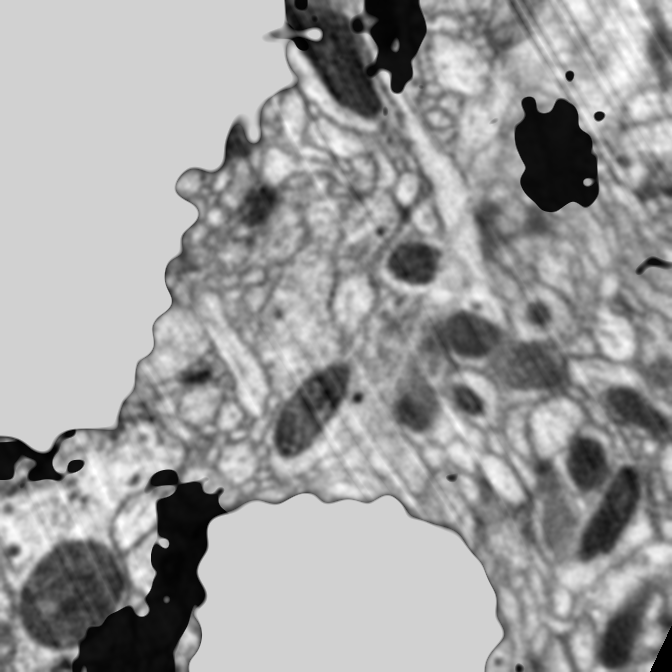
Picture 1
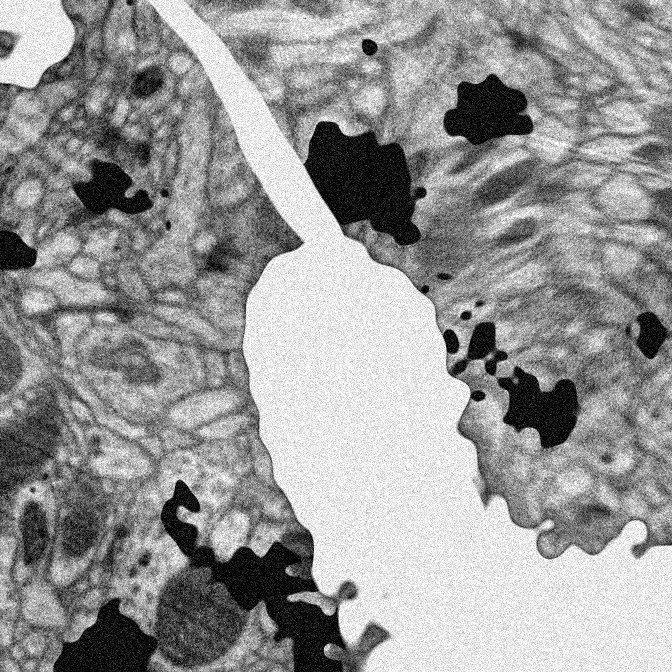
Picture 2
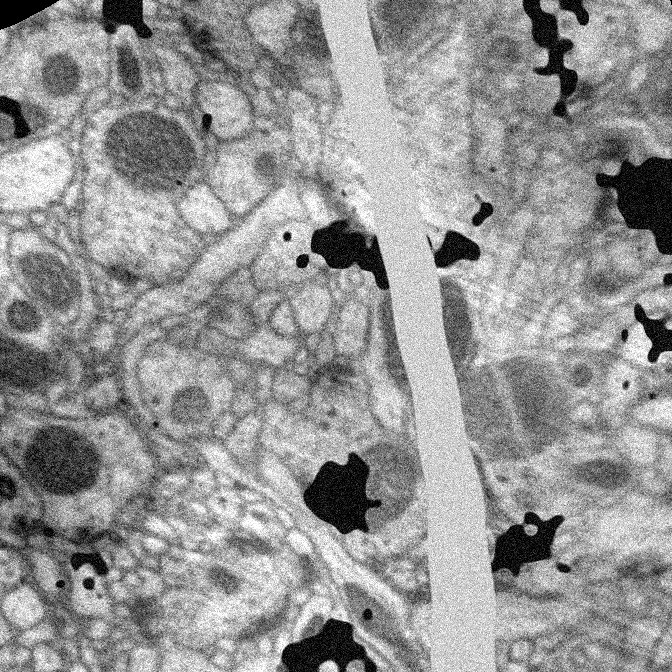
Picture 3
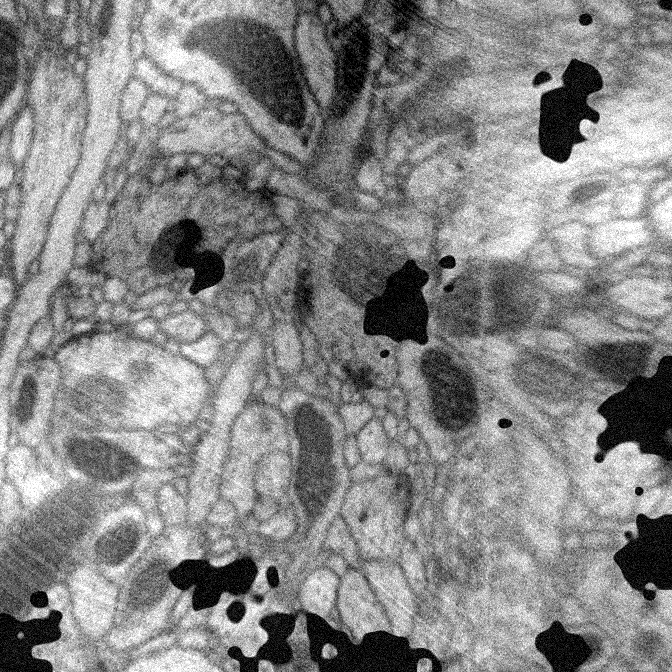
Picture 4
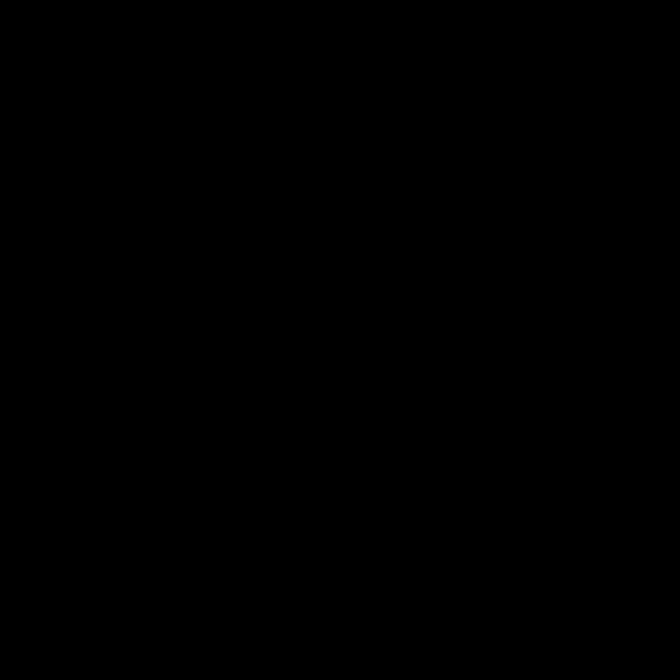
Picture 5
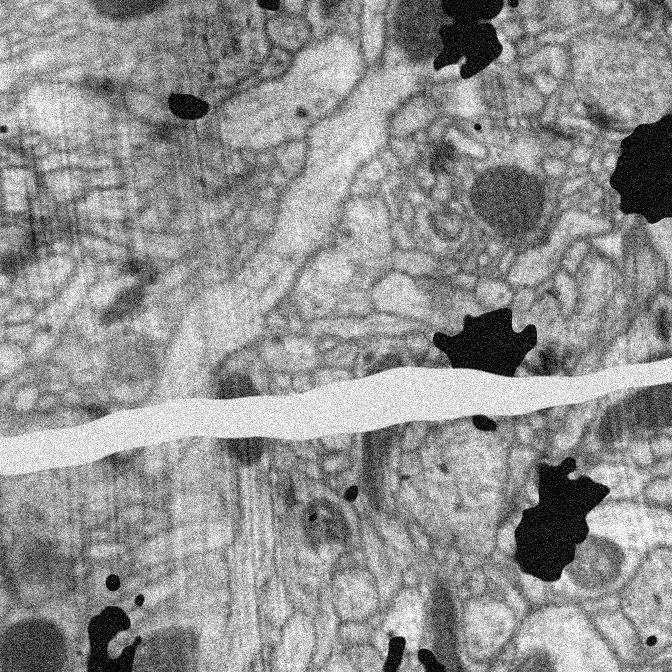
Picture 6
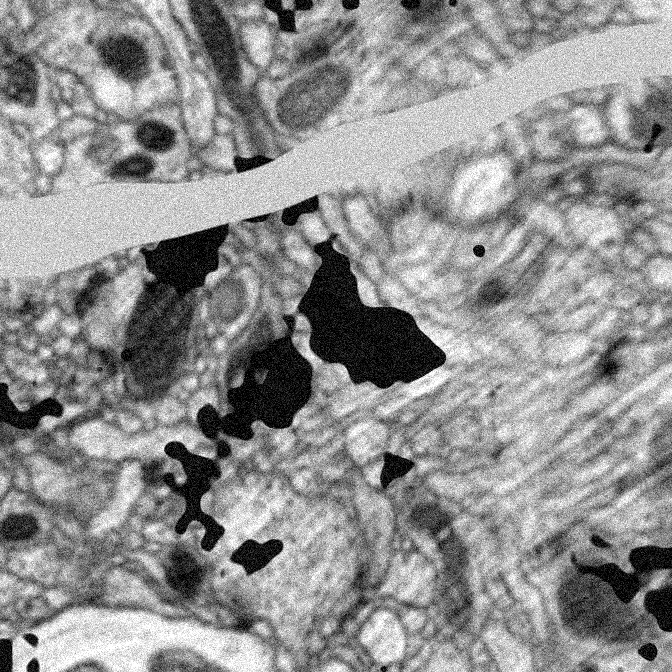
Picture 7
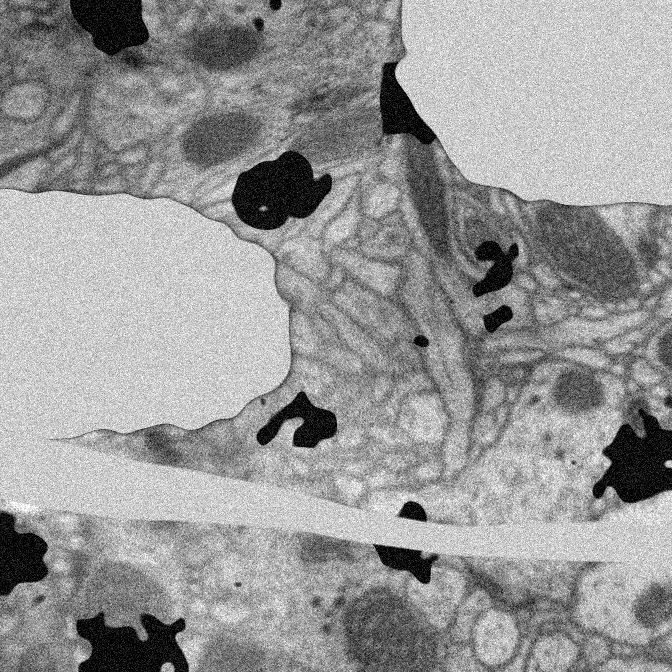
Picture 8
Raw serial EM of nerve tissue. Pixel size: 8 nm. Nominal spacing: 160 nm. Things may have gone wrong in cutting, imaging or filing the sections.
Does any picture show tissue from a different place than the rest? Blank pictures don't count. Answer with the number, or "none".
none

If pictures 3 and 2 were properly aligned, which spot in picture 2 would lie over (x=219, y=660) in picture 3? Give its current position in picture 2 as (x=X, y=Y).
(x=62, y=118)

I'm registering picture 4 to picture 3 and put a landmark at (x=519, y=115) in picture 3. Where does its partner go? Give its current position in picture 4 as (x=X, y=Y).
(x=587, y=570)

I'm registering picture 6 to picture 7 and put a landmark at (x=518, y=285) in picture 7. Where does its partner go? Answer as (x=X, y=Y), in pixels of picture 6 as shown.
(x=137, y=288)

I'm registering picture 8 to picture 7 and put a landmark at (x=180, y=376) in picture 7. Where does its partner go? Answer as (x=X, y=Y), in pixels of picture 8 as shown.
(x=576, y=284)

